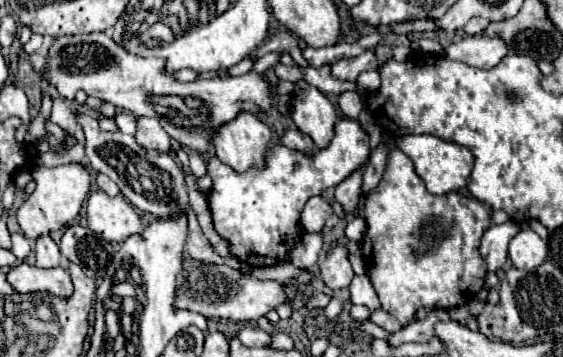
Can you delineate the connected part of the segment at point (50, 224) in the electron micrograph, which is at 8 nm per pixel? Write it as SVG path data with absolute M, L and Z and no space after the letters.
M65 164L57 168L35 168L33 178L37 182L35 190L23 200L17 210L17 222L29 240L37 240L45 232L53 232L73 222L89 196L89 174L81 164Z

